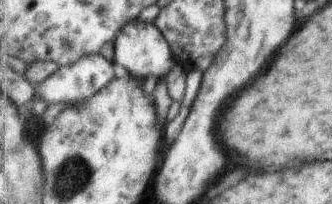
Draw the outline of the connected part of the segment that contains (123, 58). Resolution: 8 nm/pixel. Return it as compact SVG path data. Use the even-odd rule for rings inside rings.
M142 20L125 22L114 41L113 59L127 70L142 76L145 80L155 77L155 81L164 77L165 81L170 70L176 64L173 49L156 24L144 23Z

